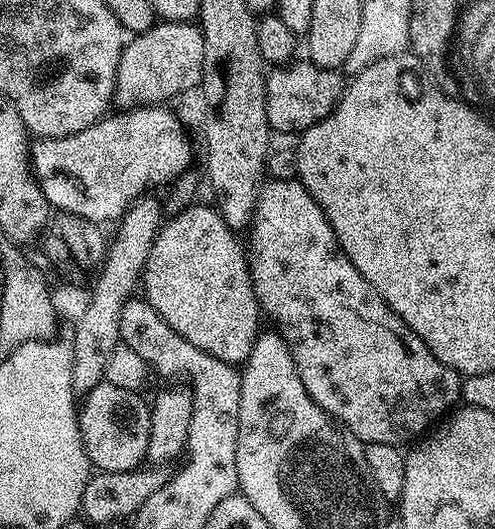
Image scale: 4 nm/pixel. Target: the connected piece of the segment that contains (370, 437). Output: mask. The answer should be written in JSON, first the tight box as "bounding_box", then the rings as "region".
{"bounding_box":[249,179,461,447],"region":[[[271,179],[260,188],[255,210],[251,212],[250,233],[249,268],[260,310],[265,314],[266,320],[268,317],[275,324],[272,326],[285,339],[285,343],[293,355],[297,375],[301,375],[301,383],[305,383],[305,391],[309,391],[309,395],[313,399],[313,403],[317,403],[317,407],[321,407],[330,417],[335,418],[358,441],[367,445],[385,443],[396,447],[406,446],[406,441],[414,442],[416,439],[422,438],[444,414],[456,408],[461,397],[461,374],[455,369],[446,369],[441,363],[441,359],[437,359],[433,355],[433,351],[429,351],[429,347],[425,347],[423,340],[387,306],[385,299],[381,299],[379,292],[369,283],[369,279],[365,279],[365,275],[361,275],[361,271],[357,271],[357,267],[353,267],[353,263],[337,243],[337,235],[333,231],[329,219],[325,219],[323,209],[313,199],[313,195],[309,195],[309,191],[298,179],[293,181]]]}

